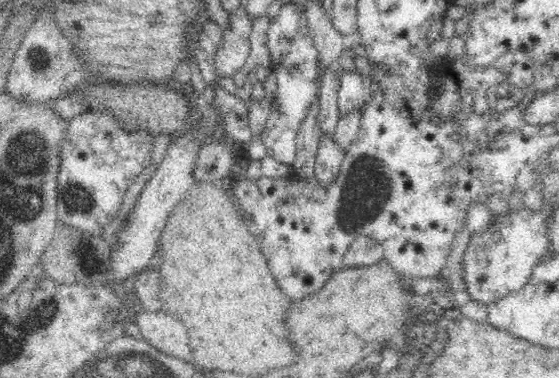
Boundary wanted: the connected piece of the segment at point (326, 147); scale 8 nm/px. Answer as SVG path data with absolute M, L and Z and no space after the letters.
M322 134L314 168L319 185L327 187L336 181L334 178L340 173L343 158L344 150L339 148L335 137Z

